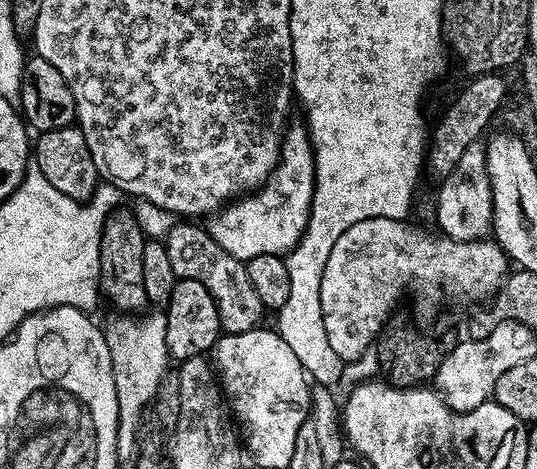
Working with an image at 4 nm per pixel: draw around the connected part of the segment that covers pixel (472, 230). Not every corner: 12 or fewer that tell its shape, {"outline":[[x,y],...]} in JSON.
{"outline":[[469,148],[442,183],[435,215],[450,239],[493,231],[484,148]]}

